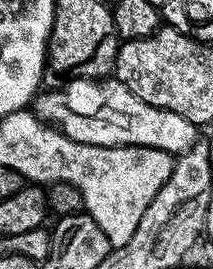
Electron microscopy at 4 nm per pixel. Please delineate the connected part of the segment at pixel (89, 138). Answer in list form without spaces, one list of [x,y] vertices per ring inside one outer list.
[[[114,78],[69,80],[61,88],[40,91],[33,101],[33,111],[46,124],[52,124],[73,138],[73,142],[82,144],[110,148],[132,144],[182,154],[197,143],[197,125],[189,122],[189,118],[181,118],[181,114],[173,114],[173,110],[161,110],[157,106],[149,106],[149,102],[141,102],[133,90]]]

